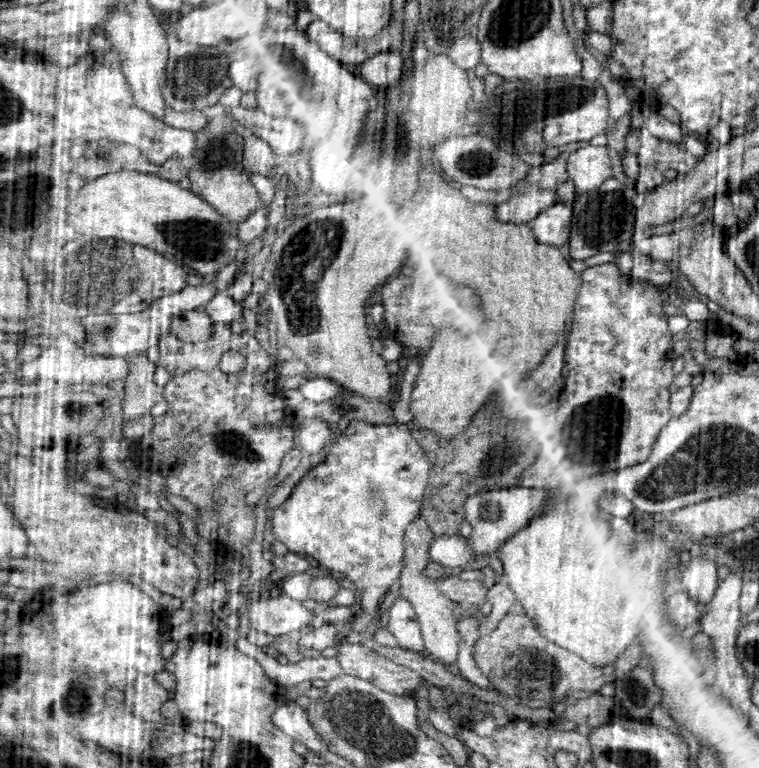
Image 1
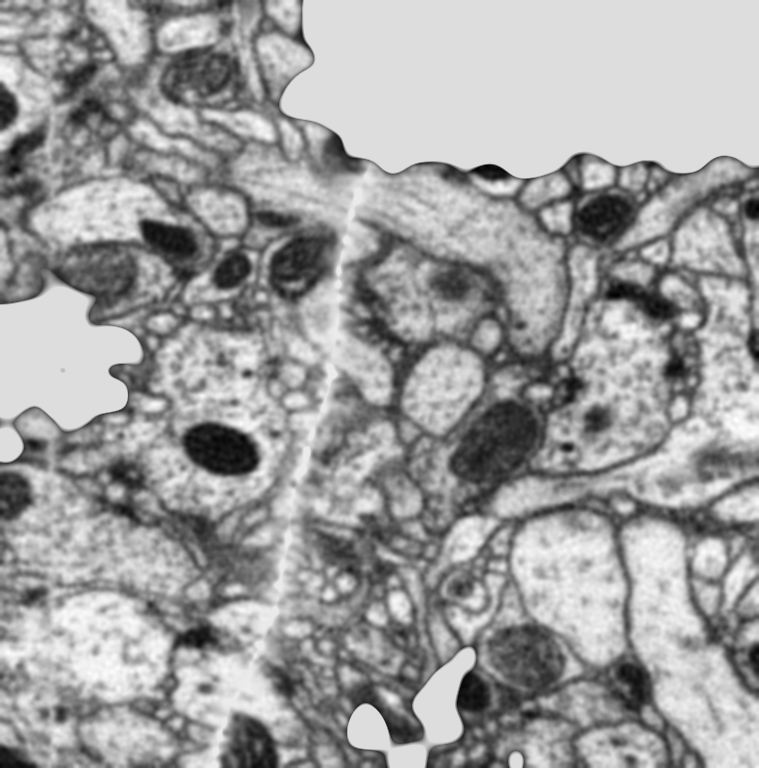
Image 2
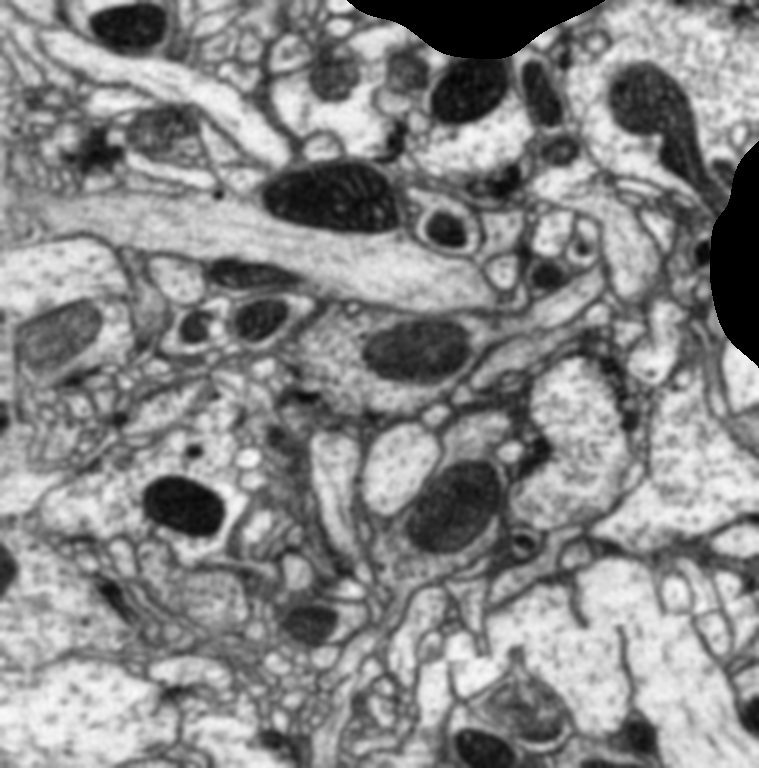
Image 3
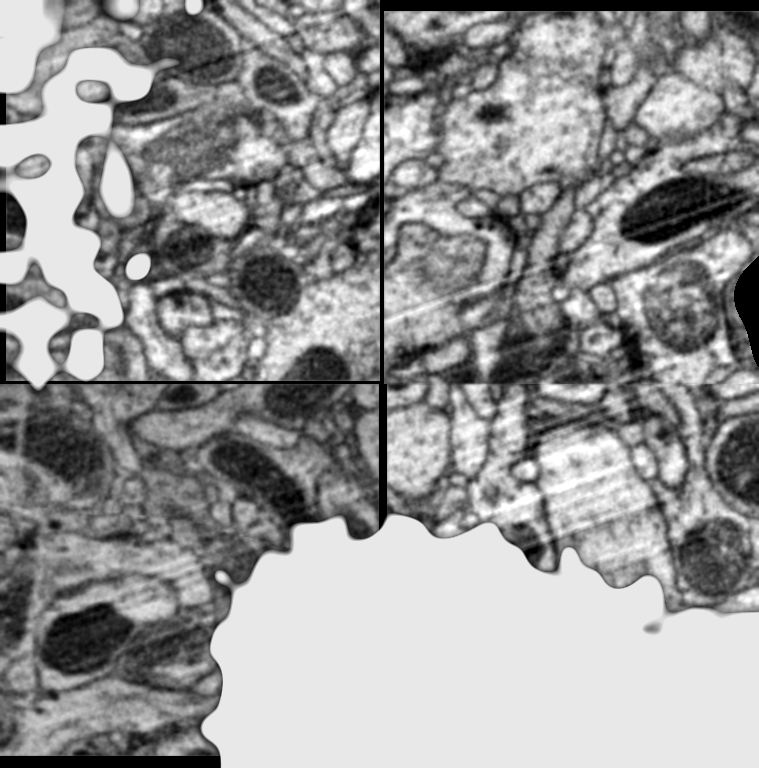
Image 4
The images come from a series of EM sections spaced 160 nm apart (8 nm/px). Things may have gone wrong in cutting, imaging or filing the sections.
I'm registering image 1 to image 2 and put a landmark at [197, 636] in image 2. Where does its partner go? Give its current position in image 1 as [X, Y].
[205, 633]

